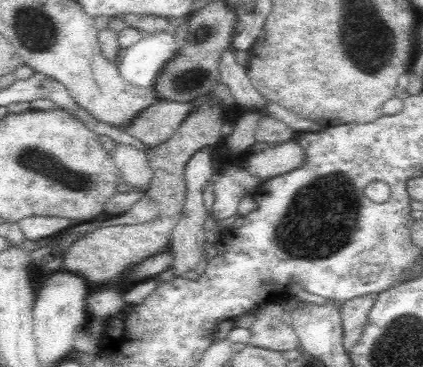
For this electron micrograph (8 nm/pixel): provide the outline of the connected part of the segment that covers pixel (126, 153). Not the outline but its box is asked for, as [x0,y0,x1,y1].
[112,144,153,193]

